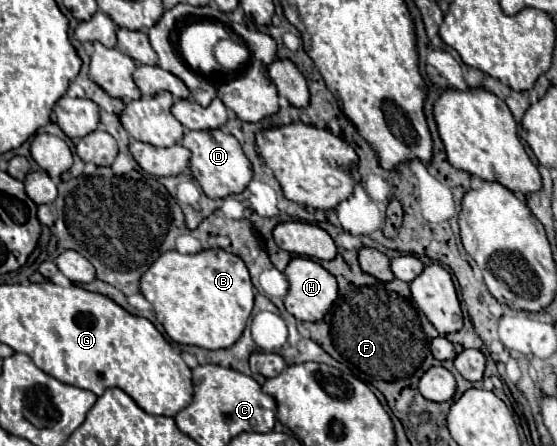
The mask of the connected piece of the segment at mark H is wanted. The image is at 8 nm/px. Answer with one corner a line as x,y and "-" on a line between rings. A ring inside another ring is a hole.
295,257
285,277
289,281
285,309
299,321
321,321
337,297
335,277
307,257

